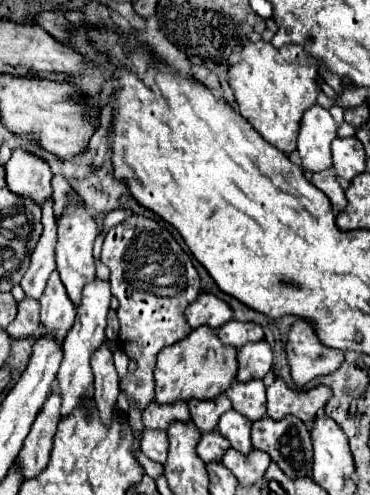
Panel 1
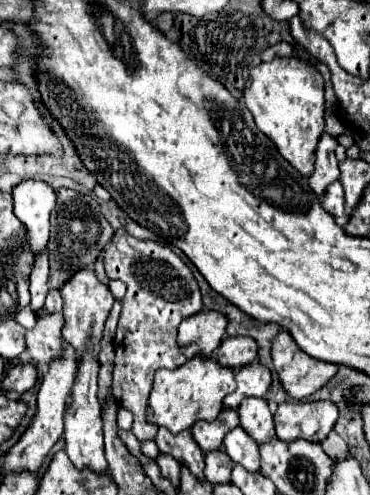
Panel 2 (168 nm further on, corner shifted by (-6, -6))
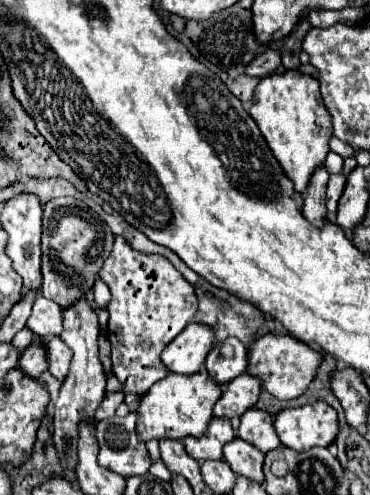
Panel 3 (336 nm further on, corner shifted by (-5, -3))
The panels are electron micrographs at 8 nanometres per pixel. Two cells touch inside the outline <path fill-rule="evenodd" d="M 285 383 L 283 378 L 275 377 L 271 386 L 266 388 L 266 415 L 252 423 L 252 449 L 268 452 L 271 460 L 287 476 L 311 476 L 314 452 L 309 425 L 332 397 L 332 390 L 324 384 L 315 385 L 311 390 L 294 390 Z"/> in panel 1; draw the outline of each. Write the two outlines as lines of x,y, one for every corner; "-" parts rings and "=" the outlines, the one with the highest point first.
275,377
271,386
266,388
266,416
280,420
284,416
293,415
311,425
332,397
332,390
324,384
315,385
311,390
294,390
285,383
283,378
=
287,415
280,420
273,420
269,416
262,416
255,420
251,427
252,449
258,448
268,452
272,461
290,477
311,476
314,452
309,424
299,420
297,416

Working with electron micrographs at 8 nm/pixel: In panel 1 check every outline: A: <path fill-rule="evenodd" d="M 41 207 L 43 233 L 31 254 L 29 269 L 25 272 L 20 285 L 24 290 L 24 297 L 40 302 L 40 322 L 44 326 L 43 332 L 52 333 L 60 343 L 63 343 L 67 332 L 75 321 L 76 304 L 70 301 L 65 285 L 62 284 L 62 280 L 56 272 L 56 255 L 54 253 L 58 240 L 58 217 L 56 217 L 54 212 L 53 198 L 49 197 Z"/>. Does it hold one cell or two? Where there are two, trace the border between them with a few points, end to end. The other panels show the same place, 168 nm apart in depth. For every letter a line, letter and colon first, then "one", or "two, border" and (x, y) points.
A: two, border (55, 271), (46, 279), (39, 300)

